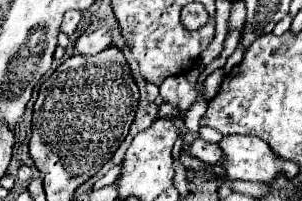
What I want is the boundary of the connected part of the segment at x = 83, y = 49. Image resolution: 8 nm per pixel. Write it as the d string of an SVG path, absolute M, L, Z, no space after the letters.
M101 27L101 29L93 31L91 35L81 35L79 41L75 43L75 49L81 55L97 55L107 47L111 47L111 31L109 31L109 27Z

